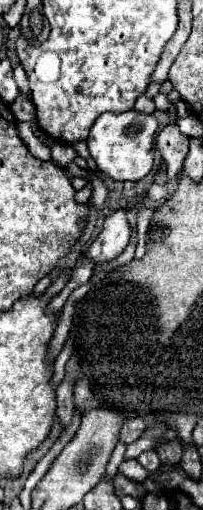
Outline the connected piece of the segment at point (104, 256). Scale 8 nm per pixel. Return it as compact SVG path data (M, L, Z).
M118 208L114 210L106 220L104 220L104 230L100 232L100 236L92 242L92 246L88 248L88 256L94 262L106 262L106 260L114 260L130 242L130 224L126 218L126 210Z

